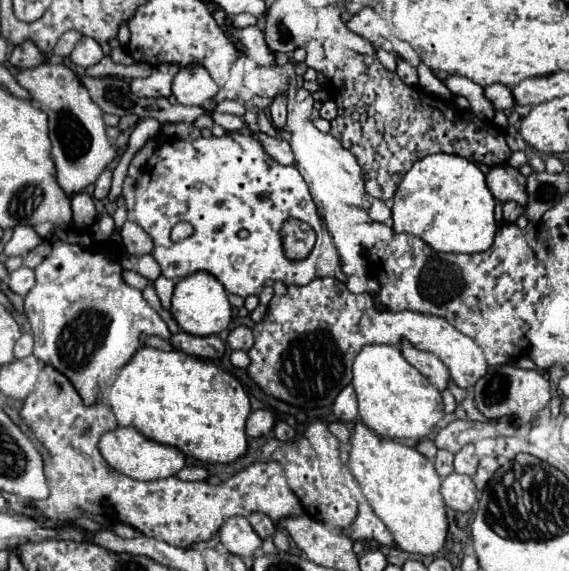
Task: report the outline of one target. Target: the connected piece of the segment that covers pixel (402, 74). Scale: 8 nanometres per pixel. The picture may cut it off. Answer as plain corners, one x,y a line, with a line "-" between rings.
397,58
397,70
395,72
399,74
399,78
407,86
417,86
417,70
409,62
405,62
403,58

